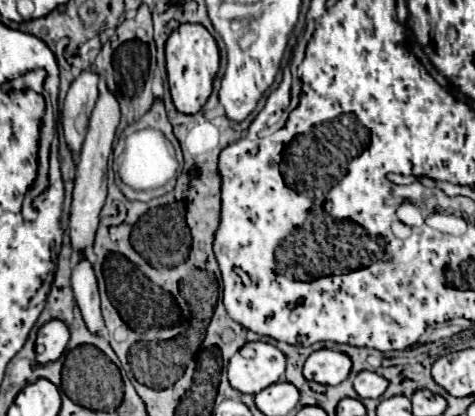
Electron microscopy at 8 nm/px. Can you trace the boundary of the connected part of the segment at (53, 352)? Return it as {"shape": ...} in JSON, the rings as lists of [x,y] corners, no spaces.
{"shape":[[[59,319],[47,321],[39,329],[37,341],[35,341],[37,361],[39,363],[57,361],[57,357],[61,357],[61,353],[65,353],[67,341],[69,341],[69,329],[67,329],[67,325],[63,321],[59,321]]]}

